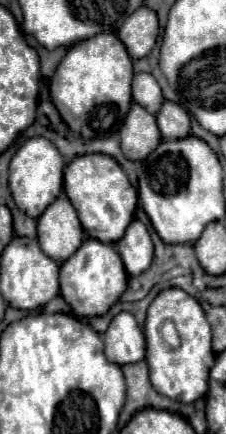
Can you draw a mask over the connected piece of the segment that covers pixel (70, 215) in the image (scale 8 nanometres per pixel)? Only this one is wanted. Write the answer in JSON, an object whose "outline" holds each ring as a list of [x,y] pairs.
{"outline":[[[59,197],[47,211],[37,219],[39,245],[45,255],[63,263],[83,243],[83,227],[79,223],[75,207],[67,197]]]}

